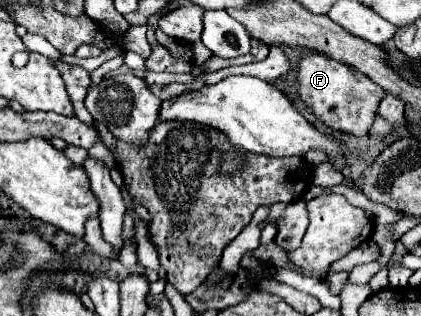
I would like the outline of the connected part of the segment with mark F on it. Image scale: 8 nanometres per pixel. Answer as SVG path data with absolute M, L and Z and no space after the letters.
M307 54L297 66L299 98L315 112L315 116L333 130L343 130L353 136L365 136L373 124L373 116L385 90L361 72L337 62L325 54Z

